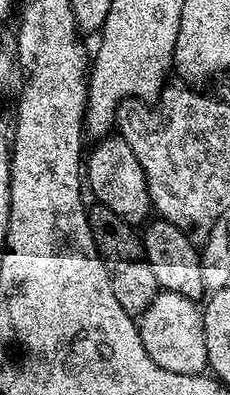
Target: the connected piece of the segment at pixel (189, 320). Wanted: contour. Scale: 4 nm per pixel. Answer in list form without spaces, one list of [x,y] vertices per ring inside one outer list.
[[[165,290],[145,308],[138,318],[140,339],[154,364],[166,372],[179,374],[203,374],[208,366],[206,356],[206,336],[204,335],[204,316],[201,307],[186,296],[178,296]]]

